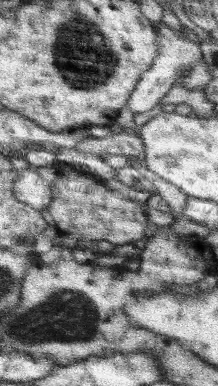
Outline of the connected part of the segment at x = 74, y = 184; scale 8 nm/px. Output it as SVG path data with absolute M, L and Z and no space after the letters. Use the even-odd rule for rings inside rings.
M56 163L55 166L58 177L51 183L54 198L47 208L56 224L53 232L69 232L76 240L107 240L115 245L128 244L146 236L148 218L138 202L132 202L114 190L106 190L96 178L90 178L89 173L76 171L71 165Z

